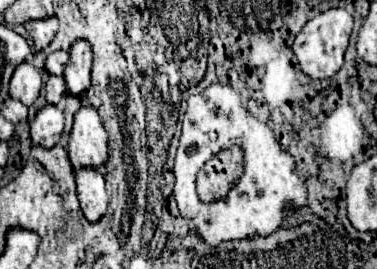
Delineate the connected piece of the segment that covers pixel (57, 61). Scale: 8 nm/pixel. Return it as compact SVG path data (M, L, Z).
M58 50L46 58L46 70L56 76L62 76L66 64L68 64L68 52L64 52L64 50Z

